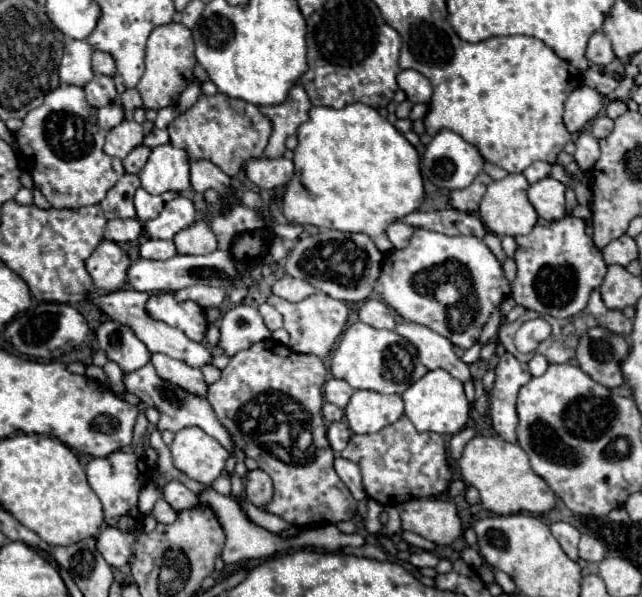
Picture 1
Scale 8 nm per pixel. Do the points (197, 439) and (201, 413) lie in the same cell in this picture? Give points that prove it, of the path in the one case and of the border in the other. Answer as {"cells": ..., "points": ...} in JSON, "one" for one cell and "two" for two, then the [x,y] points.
{"cells":"two","points":[[175,433],[183,430],[183,428],[199,427],[207,434],[213,436],[213,438],[216,438],[231,454]]}

